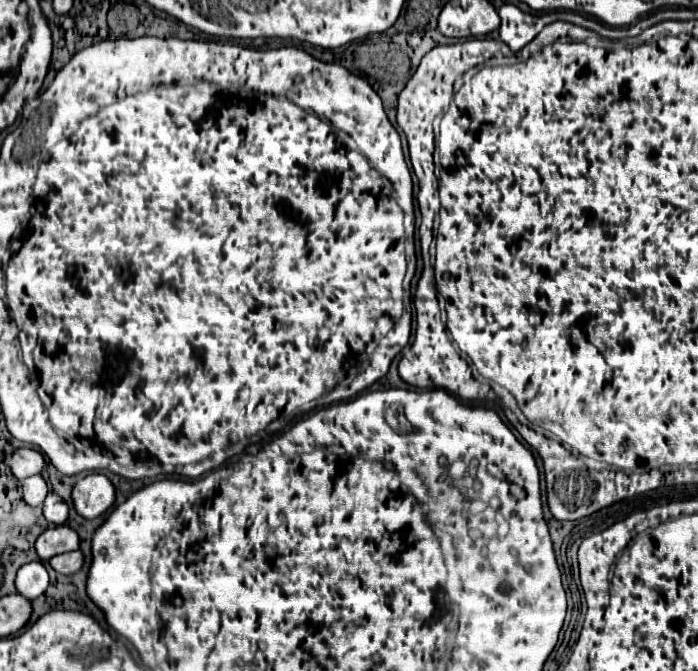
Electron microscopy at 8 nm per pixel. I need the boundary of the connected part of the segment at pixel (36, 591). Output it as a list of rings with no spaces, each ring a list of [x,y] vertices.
[[[29,562],[19,568],[15,586],[17,586],[19,594],[23,594],[29,600],[35,600],[47,590],[49,574],[41,562]]]

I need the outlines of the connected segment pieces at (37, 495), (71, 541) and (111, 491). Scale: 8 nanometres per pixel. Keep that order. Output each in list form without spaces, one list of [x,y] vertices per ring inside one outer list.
[[[35,474],[35,476],[29,476],[23,480],[23,500],[29,506],[43,504],[47,494],[49,494],[49,490],[47,490],[47,484],[41,474]]]
[[[57,526],[57,528],[49,528],[45,530],[37,542],[35,542],[37,554],[41,560],[49,560],[55,554],[61,552],[69,552],[69,550],[77,550],[79,548],[79,536],[73,528],[69,526]]]
[[[89,474],[73,488],[73,504],[79,516],[99,518],[115,504],[115,488],[103,474]]]

